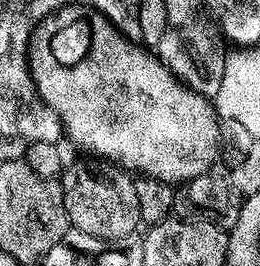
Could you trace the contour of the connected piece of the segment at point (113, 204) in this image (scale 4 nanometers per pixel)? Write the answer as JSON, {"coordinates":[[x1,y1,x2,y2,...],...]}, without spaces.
{"coordinates":[[69,164,58,178,69,226,75,232,103,241,117,241,133,236,141,228,136,181,111,164,92,164,96,165]]}

